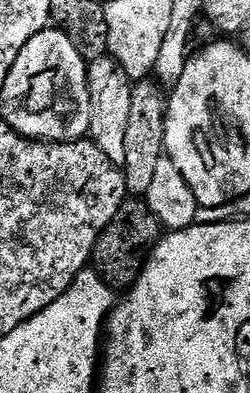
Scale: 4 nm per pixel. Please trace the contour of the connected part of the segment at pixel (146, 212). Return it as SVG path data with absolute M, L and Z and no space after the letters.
M127 199L118 212L118 217L102 231L102 237L94 248L93 263L95 265L98 263L97 271L107 284L118 290L129 289L141 274L146 260L149 259L150 253L154 251L163 235L162 224L145 199Z

